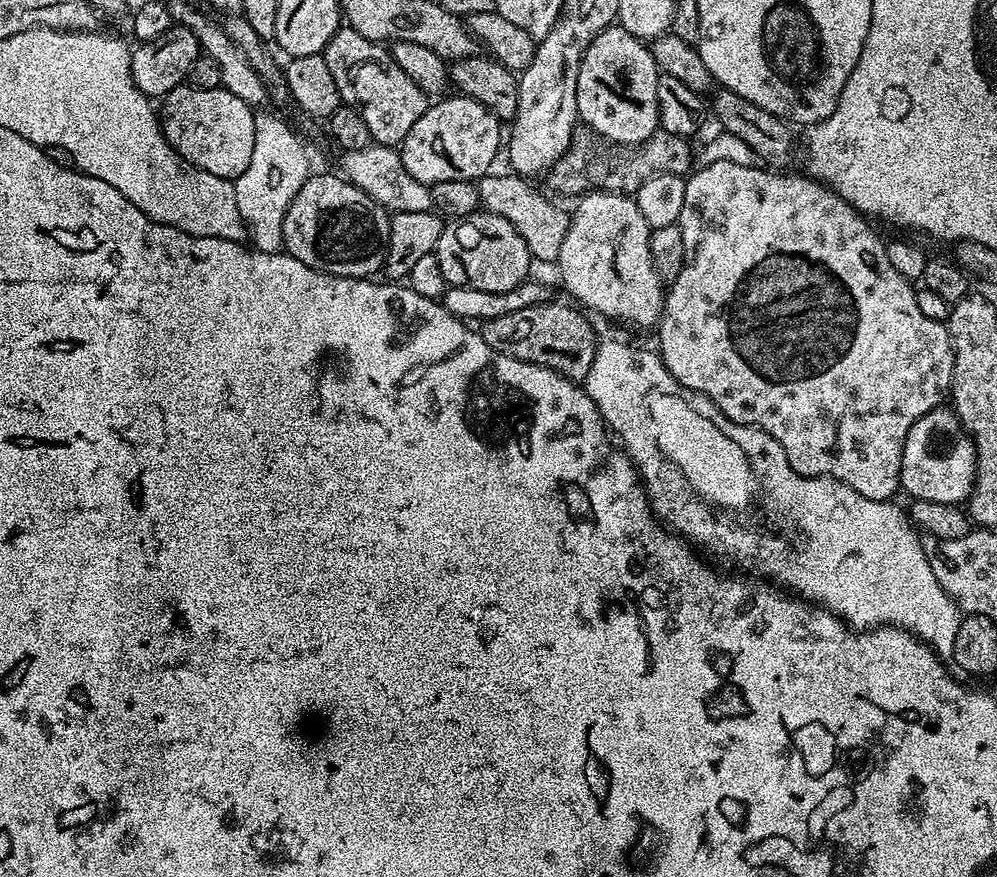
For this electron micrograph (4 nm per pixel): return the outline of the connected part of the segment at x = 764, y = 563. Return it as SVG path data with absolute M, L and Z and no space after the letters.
M601 339L596 345L590 374L586 374L582 387L588 393L589 398L598 406L605 425L615 435L616 432L620 435L620 440L624 443L622 445L623 451L636 465L640 473L644 490L648 493L648 504L657 520L675 532L676 535L684 537L689 545L695 546L697 549L705 548L710 555L721 556L722 559L729 560L732 564L741 564L744 567L741 569L751 570L757 577L795 594L799 599L828 609L857 630L871 630L881 626L905 628L913 636L917 636L924 643L930 645L936 651L937 656L941 658L951 657L962 613L956 607L956 603L948 597L946 590L942 590L942 586L938 586L938 578L934 578L934 570L930 570L930 562L926 558L924 547L920 545L917 529L909 522L905 509L903 512L896 505L896 502L867 500L862 498L862 494L858 494L858 490L850 490L850 486L837 480L831 480L828 476L800 476L788 465L786 454L777 440L770 438L770 434L766 434L761 428L752 428L749 424L736 424L716 409L713 400L707 400L700 392L683 388L666 370L666 366L660 361L660 357L655 351L647 352L644 348L623 344L620 340Z

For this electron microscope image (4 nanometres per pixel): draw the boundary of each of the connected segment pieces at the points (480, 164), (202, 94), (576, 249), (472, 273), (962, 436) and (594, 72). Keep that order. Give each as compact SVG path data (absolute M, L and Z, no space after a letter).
M452 94L449 100L444 99L429 103L422 118L414 122L410 134L399 145L404 168L418 182L429 186L455 180L479 181L481 176L489 175L491 168L488 167L495 162L496 155L499 152L501 155L502 121L469 96Z
M185 82L162 97L164 109L159 109L164 137L176 155L186 162L218 174L218 178L235 181L250 166L250 154L254 154L253 105L242 102L223 86L218 88L194 88Z
M597 190L579 197L575 204L576 213L571 213L558 261L560 280L564 283L565 290L573 296L571 299L589 313L597 312L612 320L625 320L640 328L648 328L651 324L652 327L659 325L666 288L660 275L654 270L654 262L650 258L650 229L646 218L642 218L642 210L638 210L635 199L628 194Z
M478 210L458 221L449 221L442 232L435 253L447 285L466 286L491 293L506 293L527 281L534 261L514 226L493 212Z
M941 406L922 414L910 426L906 434L906 442L902 450L902 466L900 467L900 488L909 492L912 500L926 502L942 502L943 504L963 505L972 493L972 483L976 477L976 447L972 445L972 437L960 426L951 407Z
M619 26L604 28L594 38L594 42L590 42L580 63L576 87L576 115L582 121L583 127L592 129L612 144L645 144L660 128L658 78L661 75L652 57L652 49L645 41L639 40Z

